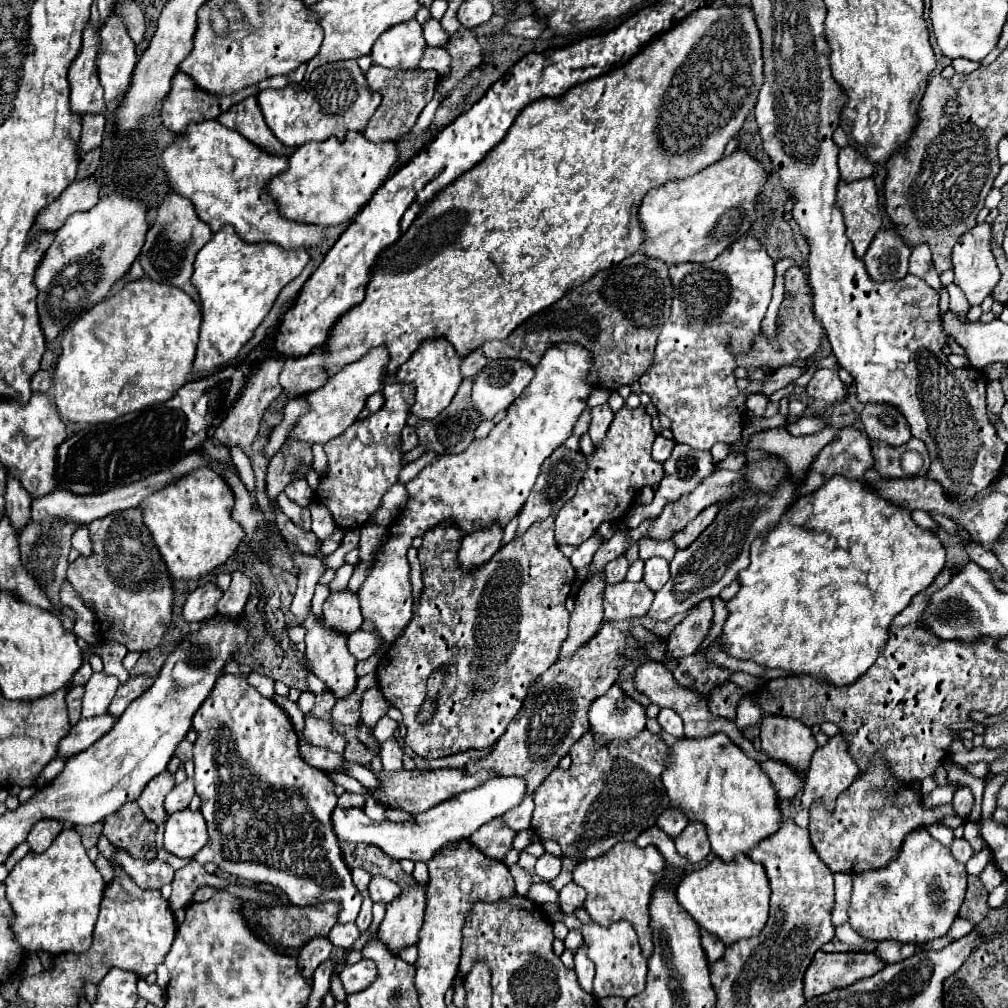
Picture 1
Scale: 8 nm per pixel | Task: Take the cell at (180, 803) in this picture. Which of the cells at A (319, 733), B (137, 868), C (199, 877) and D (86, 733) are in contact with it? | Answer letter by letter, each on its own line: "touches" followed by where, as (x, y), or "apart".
A: apart
B: apart
C: apart
D: apart

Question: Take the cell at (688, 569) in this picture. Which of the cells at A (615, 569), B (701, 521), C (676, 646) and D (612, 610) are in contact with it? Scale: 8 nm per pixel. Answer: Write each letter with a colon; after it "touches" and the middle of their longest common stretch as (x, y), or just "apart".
A: apart
B: touches (702, 531)
C: touches (698, 602)
D: touches (650, 605)

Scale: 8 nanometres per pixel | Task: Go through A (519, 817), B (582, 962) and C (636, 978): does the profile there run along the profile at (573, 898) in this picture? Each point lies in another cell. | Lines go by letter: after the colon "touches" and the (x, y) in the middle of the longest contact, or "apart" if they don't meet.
A: apart
B: apart
C: touches (566, 912)

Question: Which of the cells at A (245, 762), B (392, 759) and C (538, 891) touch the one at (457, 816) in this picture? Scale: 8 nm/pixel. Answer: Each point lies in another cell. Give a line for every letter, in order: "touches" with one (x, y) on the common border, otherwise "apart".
A: touches (332, 824)
B: apart
C: apart

